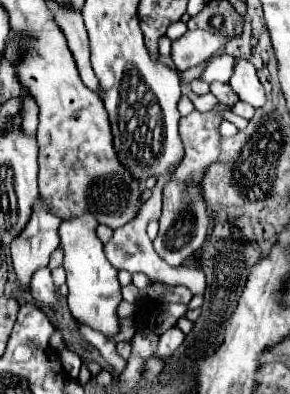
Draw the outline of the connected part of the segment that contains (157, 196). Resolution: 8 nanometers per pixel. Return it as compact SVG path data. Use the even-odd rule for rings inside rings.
M173 164L165 174L161 174L161 176L157 178L157 184L155 184L155 188L153 188L153 196L141 206L137 218L135 218L133 222L125 224L123 228L117 228L117 230L113 232L113 238L111 238L107 244L103 244L103 250L105 250L105 256L107 256L107 260L111 262L111 266L117 268L117 270L127 270L127 272L131 272L131 274L143 272L143 274L149 276L151 282L163 282L163 284L169 284L169 286L183 284L183 286L187 286L193 294L203 294L203 292L205 292L205 274L203 274L203 270L199 270L199 268L195 268L195 266L177 266L177 268L169 266L167 262L163 262L163 260L157 256L157 252L153 250L153 244L151 244L151 240L149 240L149 236L147 236L147 222L153 220L153 218L159 218L159 214L161 214L163 186L165 186L165 182L171 180L171 176L173 176L173 172L175 172L177 166L179 166L179 164Z

